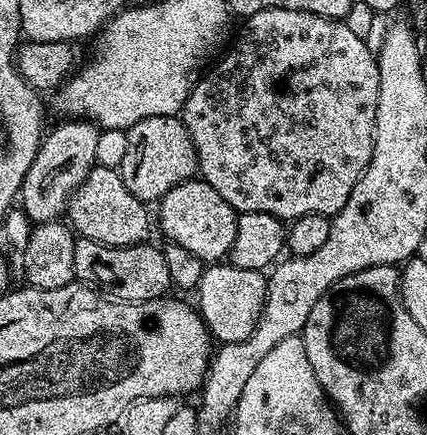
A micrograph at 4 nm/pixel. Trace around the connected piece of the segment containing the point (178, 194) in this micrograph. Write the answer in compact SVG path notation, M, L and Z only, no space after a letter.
M200 180L181 182L161 198L155 210L155 218L161 221L161 230L168 241L187 249L205 264L217 264L228 255L231 244L235 244L237 211L211 188L211 184Z

